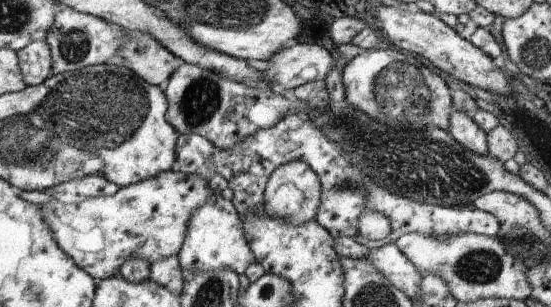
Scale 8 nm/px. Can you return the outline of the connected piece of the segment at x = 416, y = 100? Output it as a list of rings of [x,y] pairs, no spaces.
[[[381,47],[361,50],[343,67],[346,83],[346,101],[364,111],[374,120],[394,121],[404,129],[434,125],[448,132],[448,117],[452,111],[450,91],[446,83],[434,71],[412,55]]]

